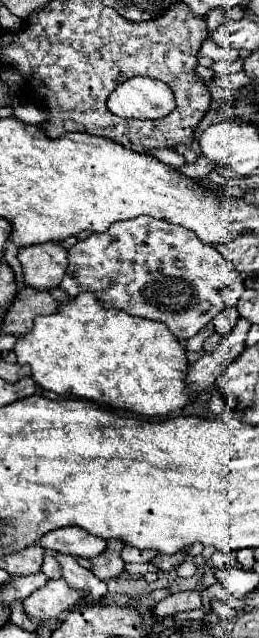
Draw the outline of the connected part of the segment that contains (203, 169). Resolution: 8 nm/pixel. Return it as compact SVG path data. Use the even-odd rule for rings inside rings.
M200 155L194 163L180 167L180 171L182 171L186 177L194 179L194 181L204 179L212 169L214 169L214 167L212 167L212 161L210 161L210 159L204 159L204 155Z

